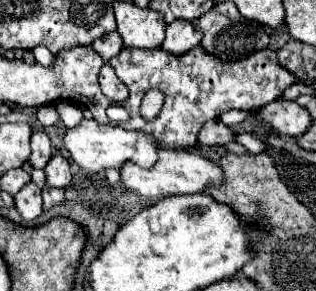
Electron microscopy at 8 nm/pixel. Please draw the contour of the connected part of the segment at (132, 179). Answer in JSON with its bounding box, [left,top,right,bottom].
[121,151,223,197]

